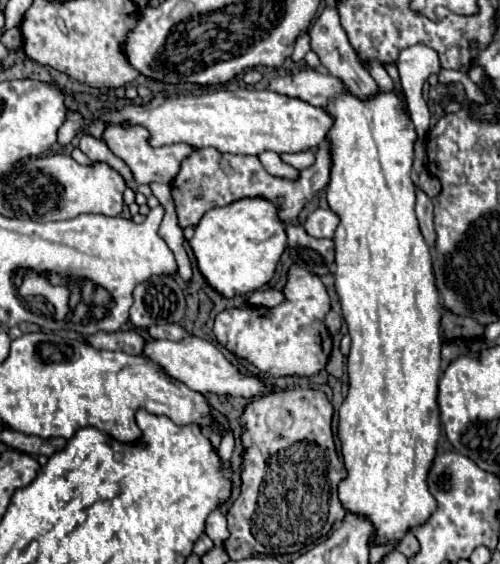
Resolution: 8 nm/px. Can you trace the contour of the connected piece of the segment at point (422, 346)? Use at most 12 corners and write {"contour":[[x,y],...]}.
{"contour":[[396,93],[328,105],[342,507],[428,521],[440,317]]}

